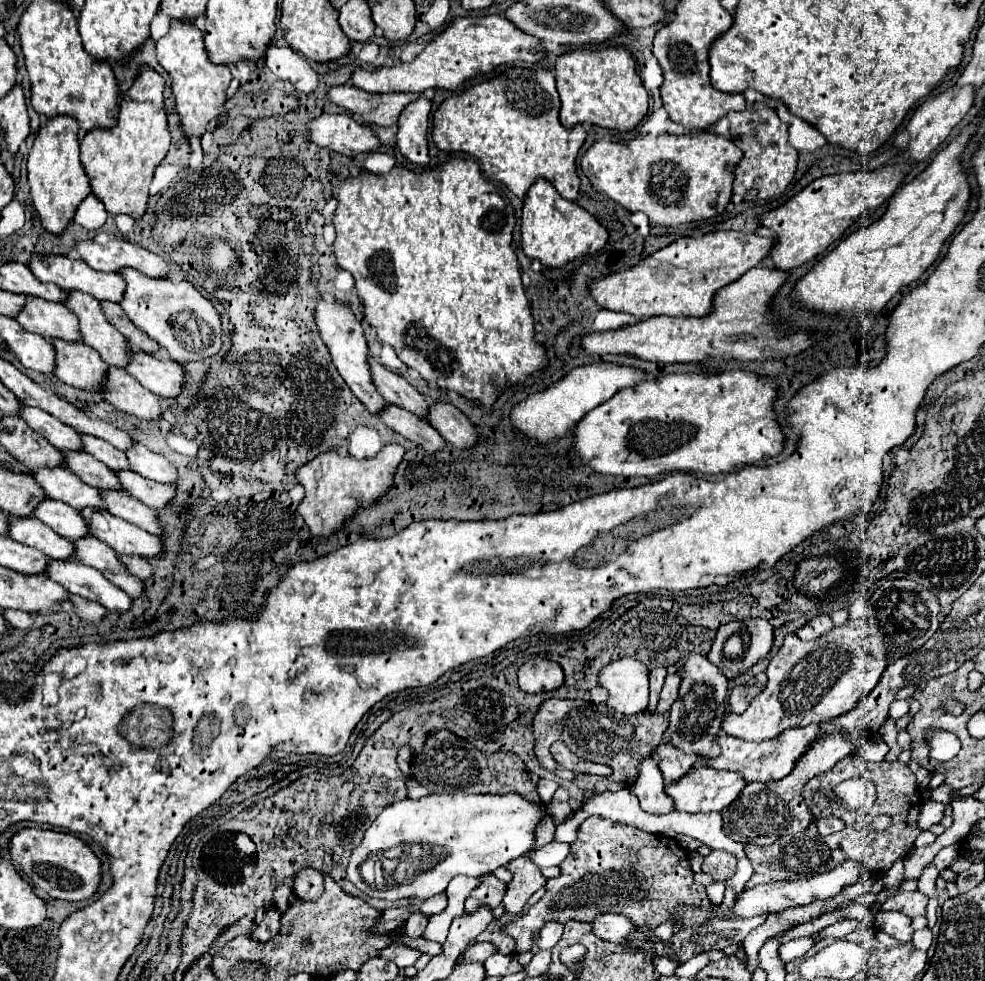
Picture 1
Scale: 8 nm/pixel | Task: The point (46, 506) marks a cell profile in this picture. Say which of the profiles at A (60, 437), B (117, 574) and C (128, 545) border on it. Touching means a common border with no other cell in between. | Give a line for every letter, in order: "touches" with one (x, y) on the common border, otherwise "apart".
A: apart
B: touches (82, 538)
C: touches (86, 521)

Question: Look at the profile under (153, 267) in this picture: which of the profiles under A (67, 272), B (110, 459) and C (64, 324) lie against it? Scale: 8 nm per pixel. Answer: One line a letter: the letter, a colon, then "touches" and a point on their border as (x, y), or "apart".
A: touches (98, 270)
B: apart
C: apart

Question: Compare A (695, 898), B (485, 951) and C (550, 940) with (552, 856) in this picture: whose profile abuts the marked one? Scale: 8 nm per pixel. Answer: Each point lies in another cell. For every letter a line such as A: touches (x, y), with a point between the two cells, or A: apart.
A: touches (566, 856)
B: apart
C: apart

